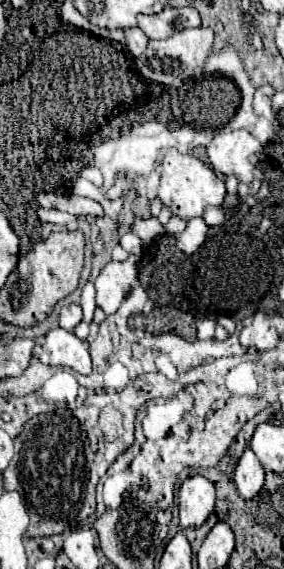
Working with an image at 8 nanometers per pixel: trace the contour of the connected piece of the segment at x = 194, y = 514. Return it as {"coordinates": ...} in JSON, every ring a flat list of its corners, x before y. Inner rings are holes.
{"coordinates":[[201,475,187,477,179,487,179,517,181,527,201,525,215,505,215,487]]}

